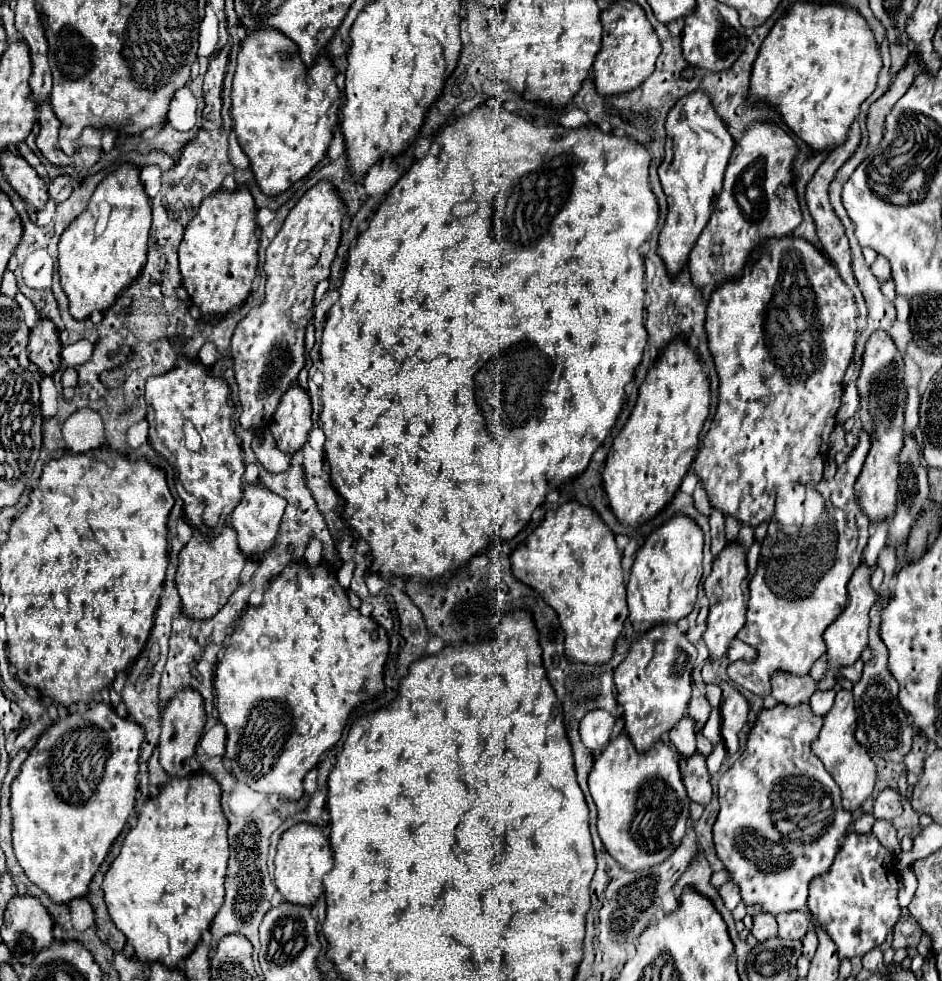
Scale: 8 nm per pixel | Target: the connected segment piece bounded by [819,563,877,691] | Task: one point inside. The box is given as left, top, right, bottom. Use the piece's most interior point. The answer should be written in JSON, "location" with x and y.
{"location":[846,637]}

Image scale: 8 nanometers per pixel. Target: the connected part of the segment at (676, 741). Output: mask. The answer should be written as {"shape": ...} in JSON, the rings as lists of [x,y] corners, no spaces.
{"shape":[[[685,715],[683,721],[679,721],[671,731],[669,731],[669,739],[675,745],[675,749],[685,755],[691,757],[697,749],[695,749],[695,721]]]}

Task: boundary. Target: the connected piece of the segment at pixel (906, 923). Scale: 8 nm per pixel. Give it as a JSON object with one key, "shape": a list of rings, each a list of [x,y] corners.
{"shape":[[[903,915],[893,929],[893,949],[917,947],[921,935],[923,935],[923,929],[919,927],[919,923],[913,917]]]}

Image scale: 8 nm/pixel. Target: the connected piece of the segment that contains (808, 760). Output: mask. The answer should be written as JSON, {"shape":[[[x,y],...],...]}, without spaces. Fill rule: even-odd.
{"shape":[[[779,703],[773,709],[763,709],[753,729],[749,731],[745,751],[719,781],[721,811],[713,825],[713,841],[715,841],[717,857],[731,873],[731,879],[741,887],[741,897],[745,905],[755,905],[759,911],[767,911],[773,915],[787,911],[803,911],[807,903],[809,881],[831,867],[841,847],[841,837],[847,835],[847,827],[851,825],[851,813],[841,807],[837,783],[827,773],[823,763],[811,753],[811,743],[817,739],[821,725],[823,725],[823,717],[815,715],[807,703],[797,707]],[[785,805],[797,807],[797,813],[803,815],[801,819],[797,819],[797,839],[793,835],[791,837],[783,835],[777,827],[777,813]],[[813,831],[825,831],[825,833],[821,833],[813,841],[803,841],[803,839],[811,839],[809,835],[813,835]]]}

